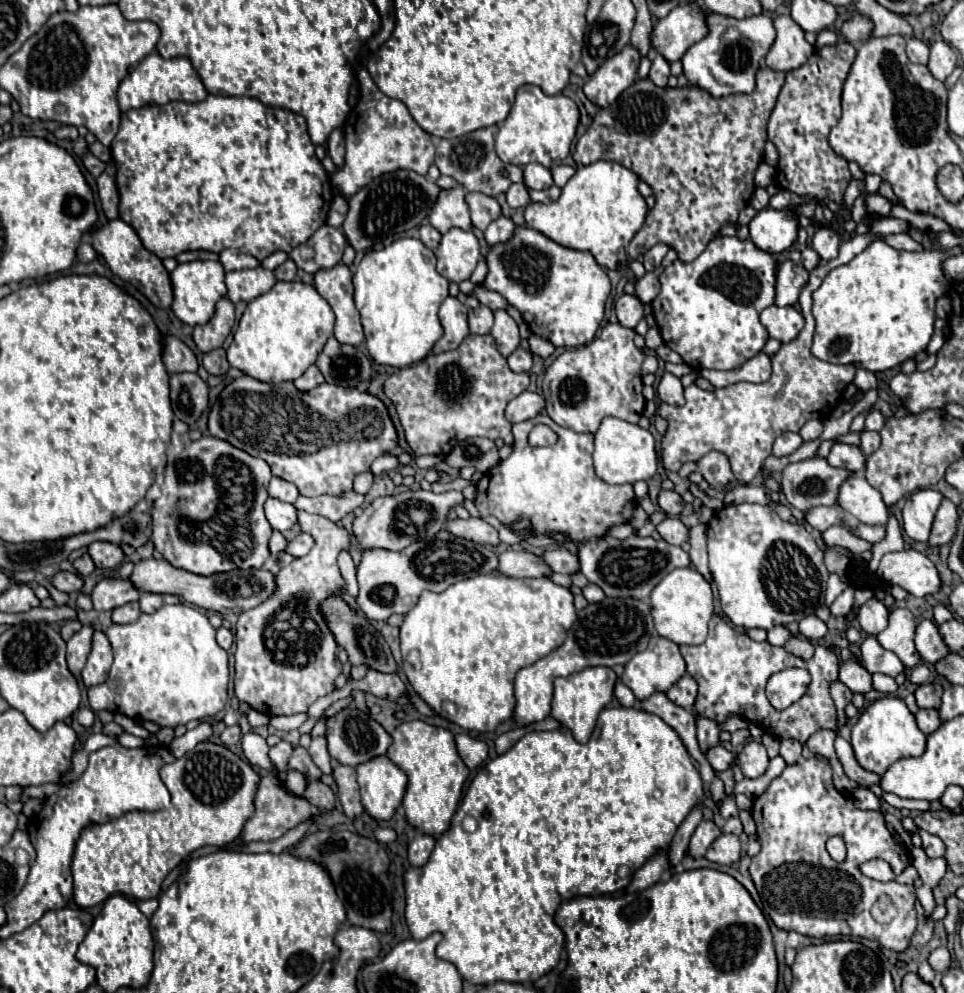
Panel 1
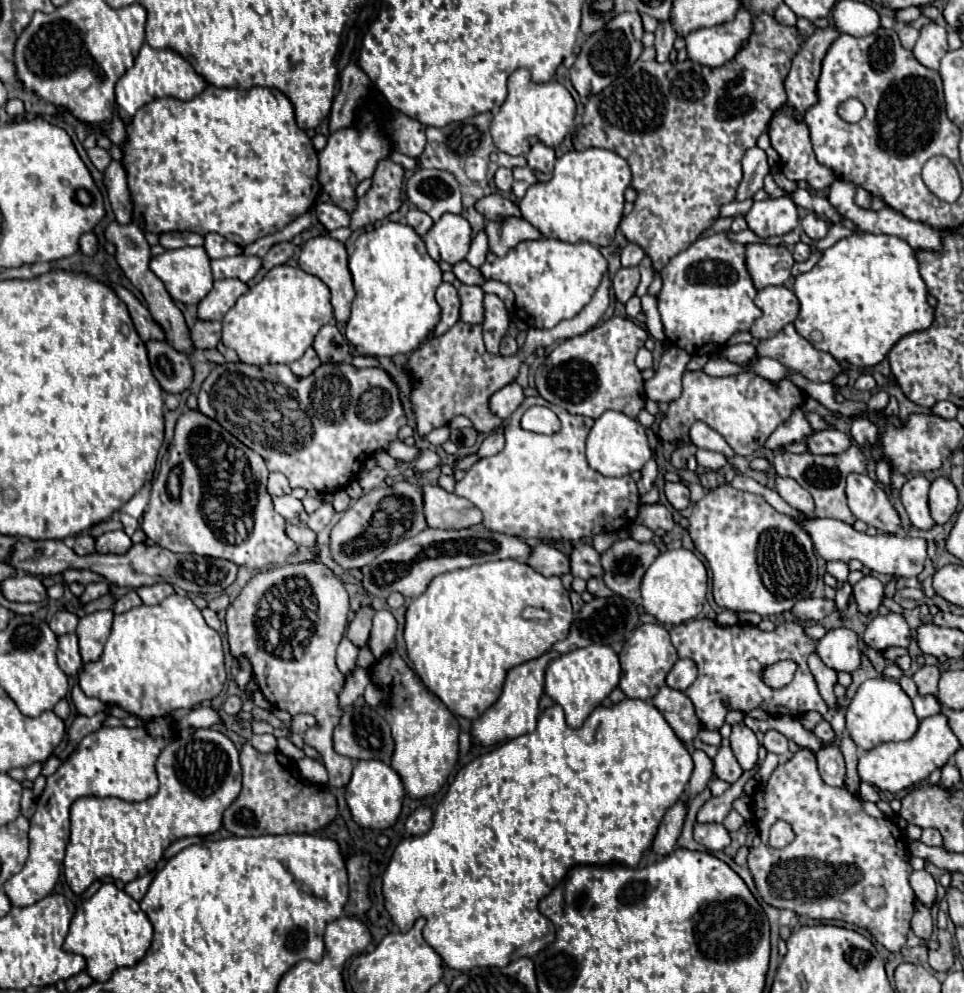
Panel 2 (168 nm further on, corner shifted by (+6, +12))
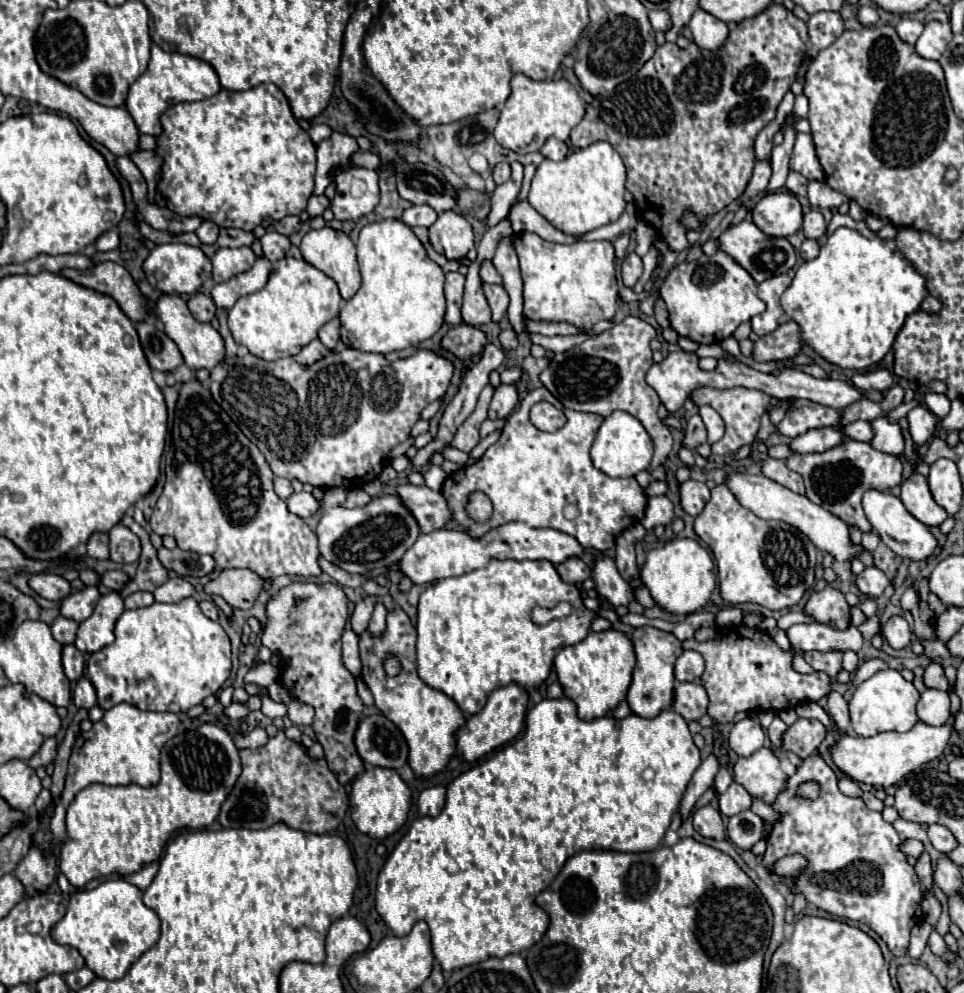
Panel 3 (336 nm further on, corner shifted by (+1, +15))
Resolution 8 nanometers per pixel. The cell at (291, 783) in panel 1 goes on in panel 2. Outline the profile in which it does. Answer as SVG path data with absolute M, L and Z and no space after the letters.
M303 758L297 764L299 764L299 770L301 770L303 778L307 778L309 782L315 782L315 784L327 784L327 772L325 772L325 768L319 760Z

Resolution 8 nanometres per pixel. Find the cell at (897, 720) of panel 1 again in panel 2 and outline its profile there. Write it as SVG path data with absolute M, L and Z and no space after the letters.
M891 678L865 680L847 708L847 732L853 742L863 750L869 750L889 740L909 740L917 732L917 726L919 720L913 712L911 698L903 692L899 682Z

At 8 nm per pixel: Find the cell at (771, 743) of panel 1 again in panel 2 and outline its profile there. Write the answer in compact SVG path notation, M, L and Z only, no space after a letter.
M745 772L733 786L729 786L721 796L715 796L711 800L707 800L703 804L703 808L697 814L697 822L705 824L705 822L723 822L725 816L731 812L733 808L733 800L737 800L743 792L745 782L753 776L753 772Z

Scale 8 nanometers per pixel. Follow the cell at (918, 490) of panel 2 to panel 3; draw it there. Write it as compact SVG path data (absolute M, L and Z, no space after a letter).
M912 473L904 483L902 483L902 495L900 495L904 507L924 525L940 525L948 513L934 501L928 479L920 473Z

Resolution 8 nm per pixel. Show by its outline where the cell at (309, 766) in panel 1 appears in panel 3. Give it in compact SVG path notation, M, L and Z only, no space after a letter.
M292 699L290 705L288 705L288 717L296 725L312 725L312 721L314 721L314 709L310 705L304 705L304 703Z

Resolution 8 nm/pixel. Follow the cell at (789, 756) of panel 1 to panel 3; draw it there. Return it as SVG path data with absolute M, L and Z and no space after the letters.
M774 715L774 721L770 723L768 727L768 737L770 737L770 743L772 743L772 749L780 749L782 747L782 735L786 731L786 723L780 719L780 715Z

